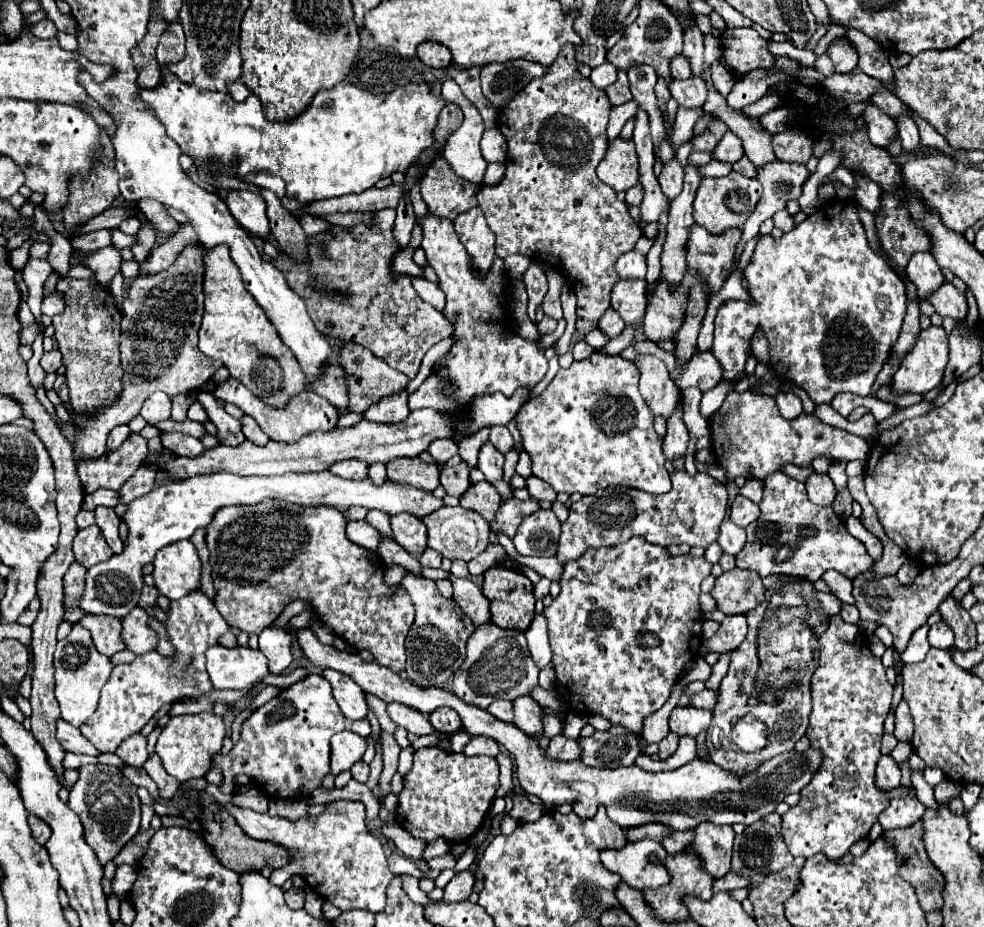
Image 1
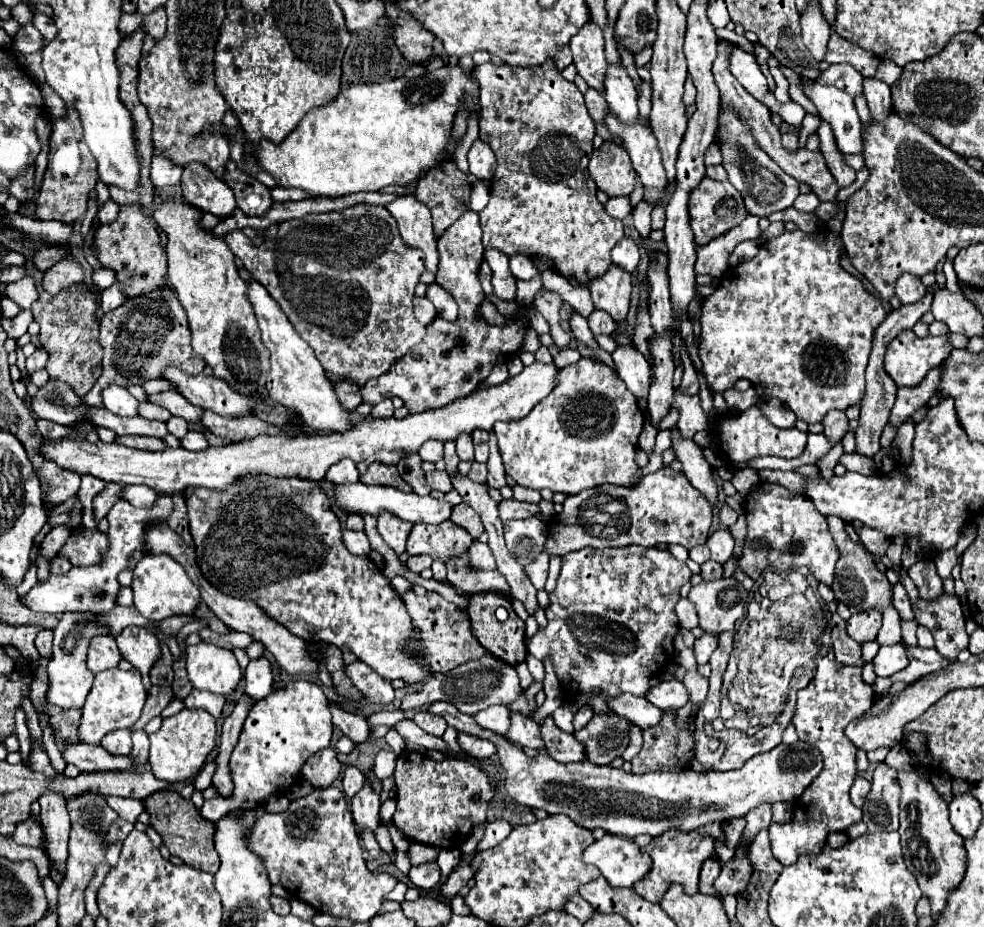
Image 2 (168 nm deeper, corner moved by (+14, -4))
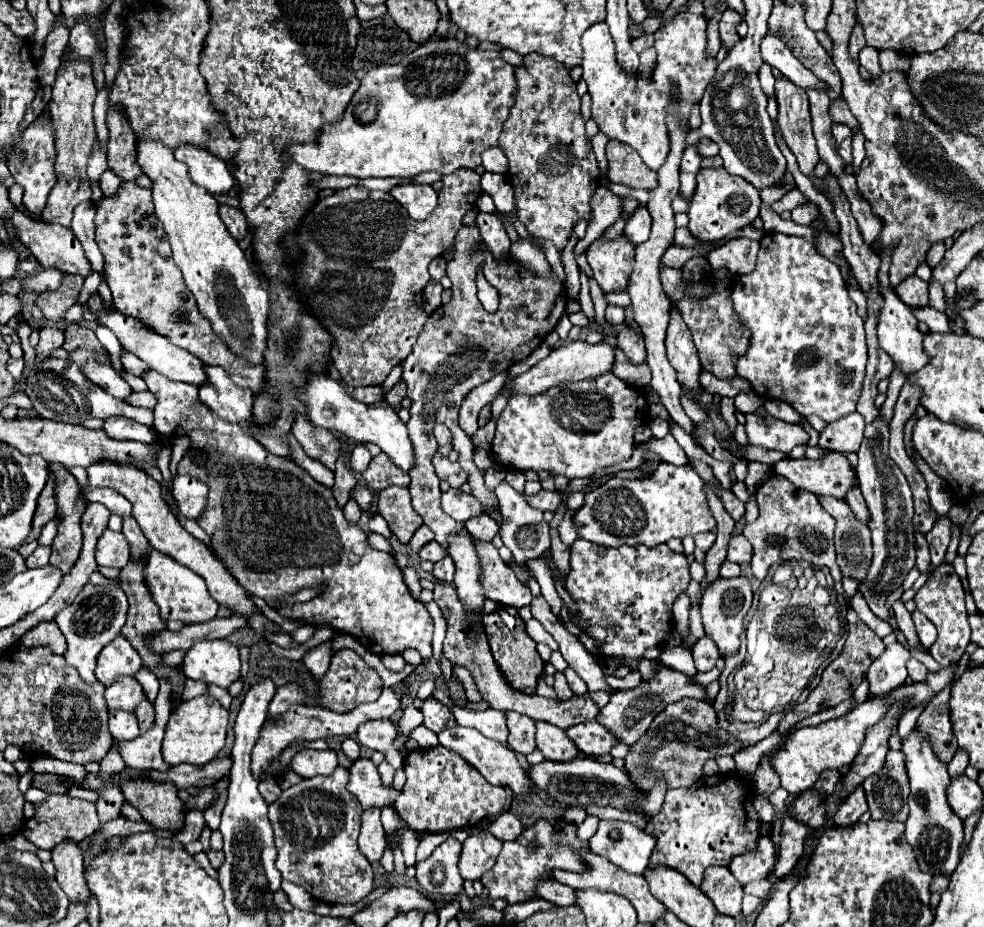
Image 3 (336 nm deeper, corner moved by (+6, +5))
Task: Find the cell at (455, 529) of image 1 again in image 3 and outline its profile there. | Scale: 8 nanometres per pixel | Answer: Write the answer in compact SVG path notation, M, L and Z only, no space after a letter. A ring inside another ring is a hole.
M423 524L415 534L413 534L413 538L411 538L411 542L409 542L409 546L411 546L411 550L413 552L419 552L427 542L431 542L435 536L433 536L433 532Z

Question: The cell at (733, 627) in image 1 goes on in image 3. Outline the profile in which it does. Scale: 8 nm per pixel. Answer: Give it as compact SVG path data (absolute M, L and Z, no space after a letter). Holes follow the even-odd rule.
M703 636L693 646L693 658L695 658L697 670L707 672L707 670L711 670L715 666L715 662L721 658L721 654L717 650L717 644L709 636Z

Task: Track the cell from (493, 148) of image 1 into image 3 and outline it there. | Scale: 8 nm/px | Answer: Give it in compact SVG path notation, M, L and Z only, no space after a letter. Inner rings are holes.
M493 146L483 152L483 166L489 172L497 172L497 174L507 172L507 158L505 158L501 146Z

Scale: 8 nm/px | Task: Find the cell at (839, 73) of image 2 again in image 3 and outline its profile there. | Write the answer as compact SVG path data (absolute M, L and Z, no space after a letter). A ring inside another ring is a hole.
M857 24L857 26L853 28L851 40L849 40L849 54L851 54L851 58L853 58L855 62L859 62L859 52L861 52L865 46L867 46L867 44L865 44L865 36L863 36L863 32L861 32L861 26Z

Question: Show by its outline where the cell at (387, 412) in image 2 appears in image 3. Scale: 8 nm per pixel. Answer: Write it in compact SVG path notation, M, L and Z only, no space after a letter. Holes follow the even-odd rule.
M397 382L387 394L385 394L385 402L391 406L391 408L395 408L395 410L399 410L401 408L401 400L405 398L405 382Z

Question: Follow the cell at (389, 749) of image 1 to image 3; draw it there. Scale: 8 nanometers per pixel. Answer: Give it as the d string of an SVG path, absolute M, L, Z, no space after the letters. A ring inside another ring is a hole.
M367 808L361 816L361 834L359 834L359 848L367 856L369 862L377 862L387 848L385 830L381 824L381 810Z

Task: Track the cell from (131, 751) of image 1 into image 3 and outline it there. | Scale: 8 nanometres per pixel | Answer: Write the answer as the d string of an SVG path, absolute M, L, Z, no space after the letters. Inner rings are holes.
M113 712L109 714L109 730L113 740L133 740L139 736L137 718L133 712Z

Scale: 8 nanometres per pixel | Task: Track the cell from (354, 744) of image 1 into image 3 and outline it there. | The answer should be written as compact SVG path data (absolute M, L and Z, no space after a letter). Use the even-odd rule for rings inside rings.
M301 750L291 760L291 770L297 772L301 778L313 776L329 776L339 766L339 758L335 750Z

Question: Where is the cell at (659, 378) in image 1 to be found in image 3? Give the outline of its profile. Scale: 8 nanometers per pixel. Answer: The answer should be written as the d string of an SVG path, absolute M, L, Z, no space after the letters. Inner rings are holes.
M623 328L617 334L617 344L619 348L625 352L625 356L633 362L633 364L643 364L647 360L647 350L643 344L643 336L631 328Z

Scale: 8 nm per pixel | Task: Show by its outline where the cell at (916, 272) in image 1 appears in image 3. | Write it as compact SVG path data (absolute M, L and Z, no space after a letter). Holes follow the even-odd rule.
M907 276L897 288L895 288L897 296L905 302L905 304L913 304L913 306L925 306L927 304L927 282L923 282L919 276Z

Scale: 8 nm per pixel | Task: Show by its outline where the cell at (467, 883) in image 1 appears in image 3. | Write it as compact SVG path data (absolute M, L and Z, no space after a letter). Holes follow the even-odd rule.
M477 834L469 836L463 842L463 852L459 860L459 872L463 880L477 880L493 868L499 852L501 852L501 840L497 840L491 834Z

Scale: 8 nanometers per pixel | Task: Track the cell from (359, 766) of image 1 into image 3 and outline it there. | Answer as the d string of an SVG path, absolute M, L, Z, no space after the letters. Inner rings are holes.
M357 758L349 768L349 774L351 776L347 788L361 802L363 808L383 808L395 800L397 792L383 786L379 772L369 758Z

